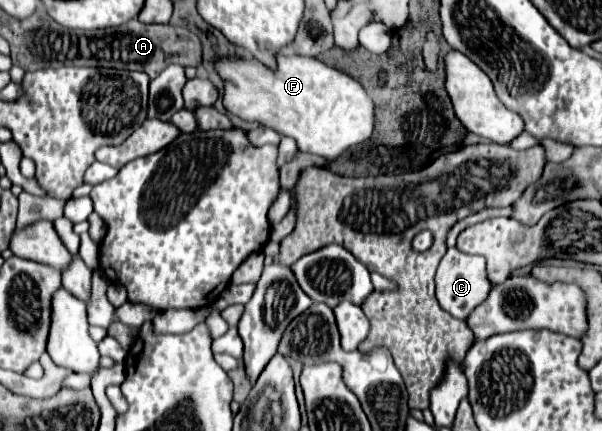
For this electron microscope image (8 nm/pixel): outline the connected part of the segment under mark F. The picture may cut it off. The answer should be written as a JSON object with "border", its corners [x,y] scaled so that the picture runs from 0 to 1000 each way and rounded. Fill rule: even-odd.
{"border":[[[462,125],[462,162],[449,162],[435,144],[409,144],[405,135],[365,135],[359,139],[359,158],[372,186],[372,246],[379,260],[412,283],[425,278],[439,292],[452,292],[462,311],[488,320],[502,353],[525,357],[542,371],[561,371],[581,339],[601,334],[621,311],[621,237],[601,195],[525,135]]]}

